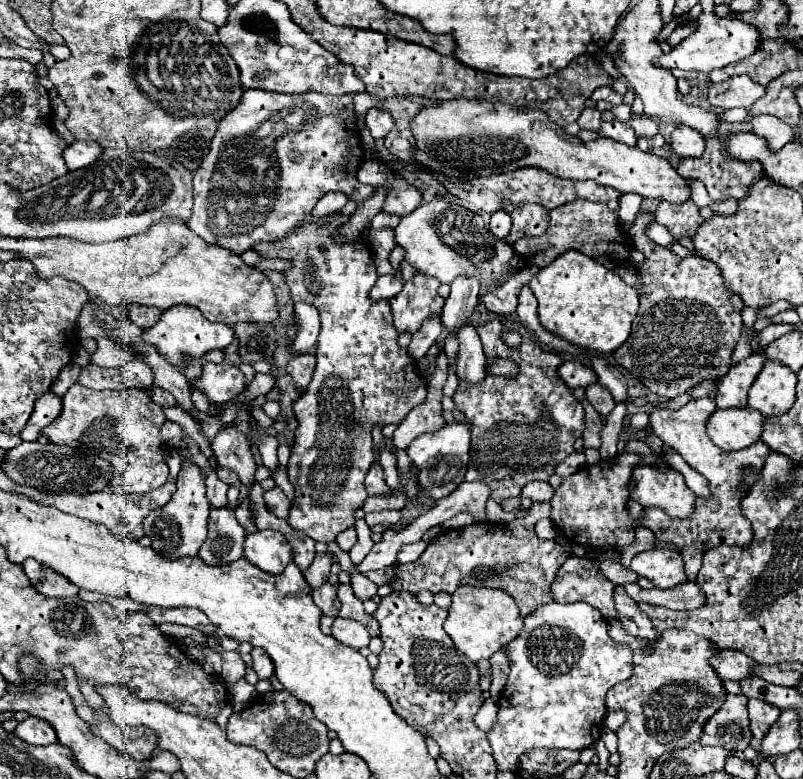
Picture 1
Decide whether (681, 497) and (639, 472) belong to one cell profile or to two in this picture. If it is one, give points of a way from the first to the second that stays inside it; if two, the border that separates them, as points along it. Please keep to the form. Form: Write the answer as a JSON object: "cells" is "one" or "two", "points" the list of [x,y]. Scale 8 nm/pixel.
{"cells":"one","points":[[672,502],[647,474]]}

